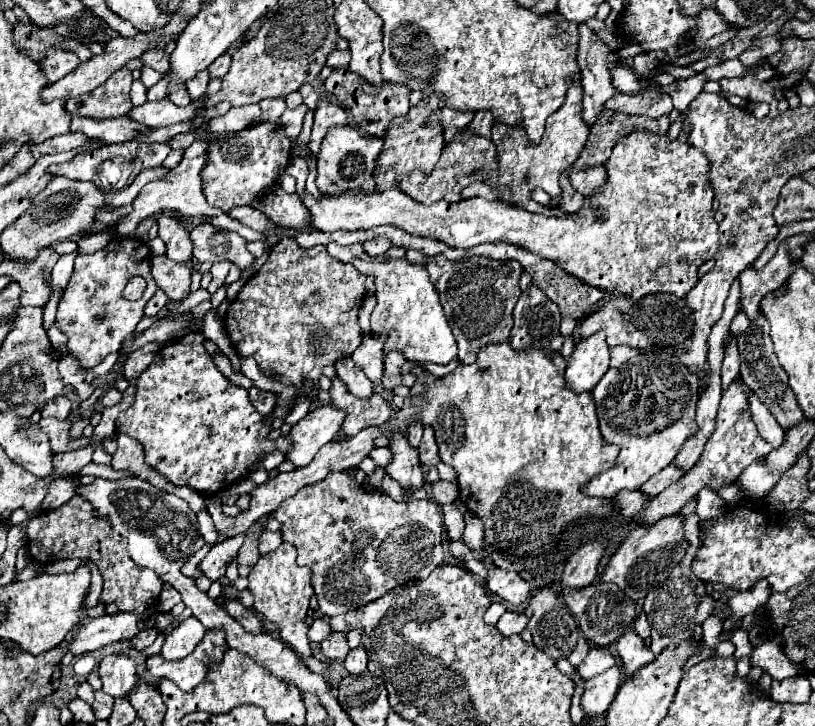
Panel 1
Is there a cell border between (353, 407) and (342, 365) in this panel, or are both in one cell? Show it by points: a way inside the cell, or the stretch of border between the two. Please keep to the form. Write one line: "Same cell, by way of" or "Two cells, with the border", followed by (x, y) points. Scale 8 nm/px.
Two cells, with the border (337, 377), (343, 381), (343, 384), (353, 396), (360, 399), (369, 401), (375, 390)

